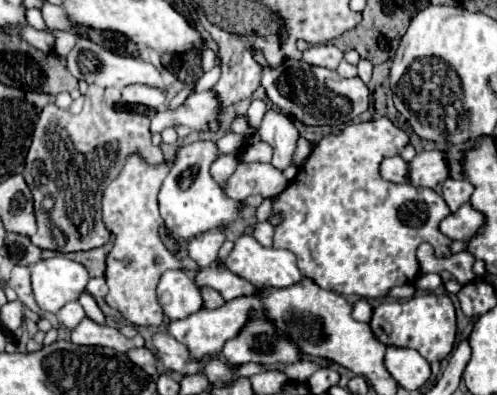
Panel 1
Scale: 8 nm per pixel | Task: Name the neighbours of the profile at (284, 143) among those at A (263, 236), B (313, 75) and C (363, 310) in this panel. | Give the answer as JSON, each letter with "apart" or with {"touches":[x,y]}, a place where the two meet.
{"A":"apart","B":{"touches":[289,117]},"C":"apart"}

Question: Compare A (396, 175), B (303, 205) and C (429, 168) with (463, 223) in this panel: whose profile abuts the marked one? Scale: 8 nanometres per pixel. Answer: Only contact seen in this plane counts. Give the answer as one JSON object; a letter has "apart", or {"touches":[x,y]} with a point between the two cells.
{"A":"apart","B":{"touches":[441,231]},"C":"apart"}

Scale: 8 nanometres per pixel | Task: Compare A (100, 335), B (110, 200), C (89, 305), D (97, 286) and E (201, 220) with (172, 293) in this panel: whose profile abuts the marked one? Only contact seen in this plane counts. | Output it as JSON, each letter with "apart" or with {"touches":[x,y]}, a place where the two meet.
{"A":"apart","B":{"touches":[159,280]},"C":"apart","D":"apart","E":"apart"}

